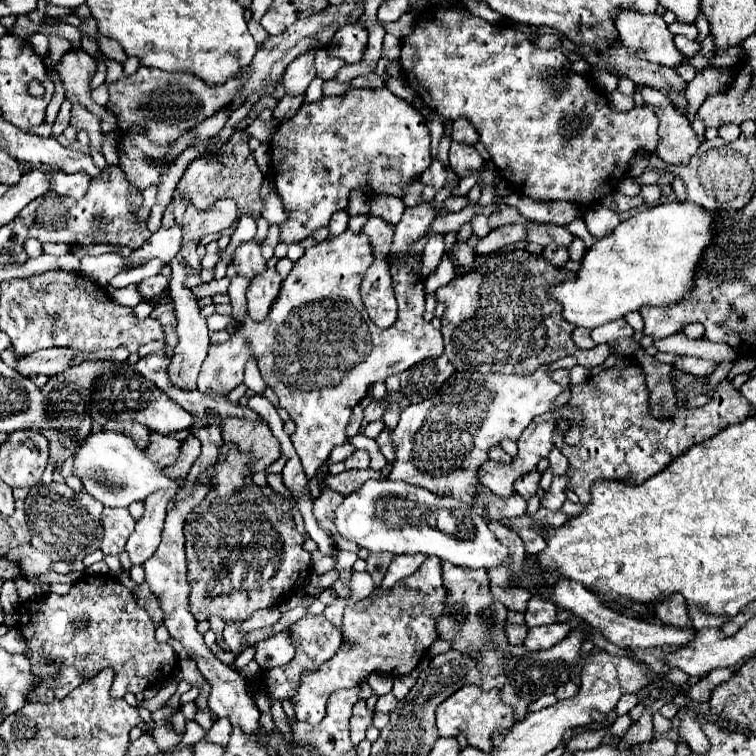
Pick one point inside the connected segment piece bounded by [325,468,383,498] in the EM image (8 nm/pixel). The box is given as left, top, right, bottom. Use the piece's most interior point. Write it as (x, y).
(346, 482)

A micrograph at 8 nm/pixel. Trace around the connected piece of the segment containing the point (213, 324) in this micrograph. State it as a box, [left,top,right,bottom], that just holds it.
[207,314,229,332]

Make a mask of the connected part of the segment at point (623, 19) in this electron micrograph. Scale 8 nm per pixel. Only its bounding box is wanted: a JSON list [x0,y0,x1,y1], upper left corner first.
[615,10,685,68]

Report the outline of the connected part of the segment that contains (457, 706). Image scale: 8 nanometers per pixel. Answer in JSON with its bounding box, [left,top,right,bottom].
[437,686,513,750]

